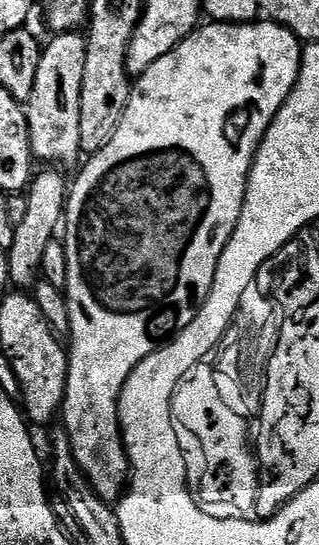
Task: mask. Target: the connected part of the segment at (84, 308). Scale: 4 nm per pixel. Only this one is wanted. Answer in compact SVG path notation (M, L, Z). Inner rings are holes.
M212 21L207 25L197 27L173 51L158 57L158 61L154 61L150 69L146 69L139 75L132 88L130 101L126 105L126 113L114 137L110 137L110 145L106 145L96 155L87 156L86 162L79 168L80 176L77 177L76 183L74 179L68 192L68 205L62 224L62 242L66 249L66 281L68 282L66 298L70 309L72 347L70 343L67 348L68 380L62 408L62 420L64 419L62 427L68 432L74 461L78 461L94 493L98 493L98 497L102 497L111 504L115 504L123 496L130 482L128 450L124 448L124 432L120 429L120 394L124 392L126 381L130 373L134 373L137 365L146 361L146 357L150 357L159 347L164 346L180 332L185 331L190 321L198 317L206 297L210 297L218 261L242 217L242 205L248 188L248 175L252 171L252 161L256 158L256 151L300 76L301 40L297 39L296 34L283 27L282 24L271 21L255 23Z

